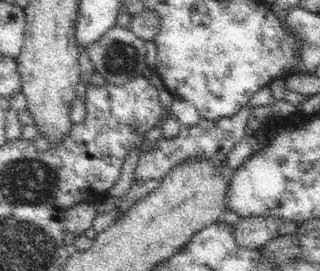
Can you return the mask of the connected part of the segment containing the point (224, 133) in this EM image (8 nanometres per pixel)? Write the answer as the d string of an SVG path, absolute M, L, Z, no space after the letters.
M264 87L249 99L247 105L245 105L237 114L231 117L225 117L219 120L207 120L201 119L199 123L192 127L181 127L177 136L172 138L161 137L153 142L153 147L146 152L143 152L140 156L137 169L135 170L135 178L131 185L129 193L121 199L112 202L118 210L123 213L131 208L137 200L141 200L147 192L151 192L153 188L157 188L157 184L163 180L163 176L169 172L172 168L175 168L177 164L185 162L185 160L191 160L193 156L209 156L210 160L219 166L219 160L223 160L233 148L234 144L237 144L245 135L245 126L247 126L247 120L252 115L252 109L258 106L272 105L274 102L270 88Z

